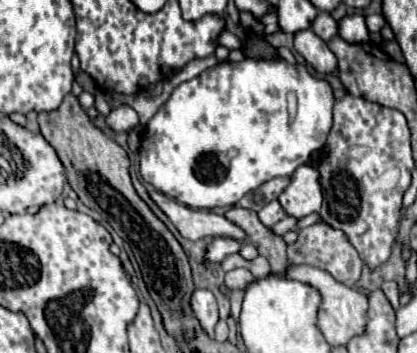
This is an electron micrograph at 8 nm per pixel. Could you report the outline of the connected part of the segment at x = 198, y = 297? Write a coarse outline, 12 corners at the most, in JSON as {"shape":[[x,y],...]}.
{"shape":[[207,289],[191,297],[201,327],[213,337],[219,321],[217,301]]}

